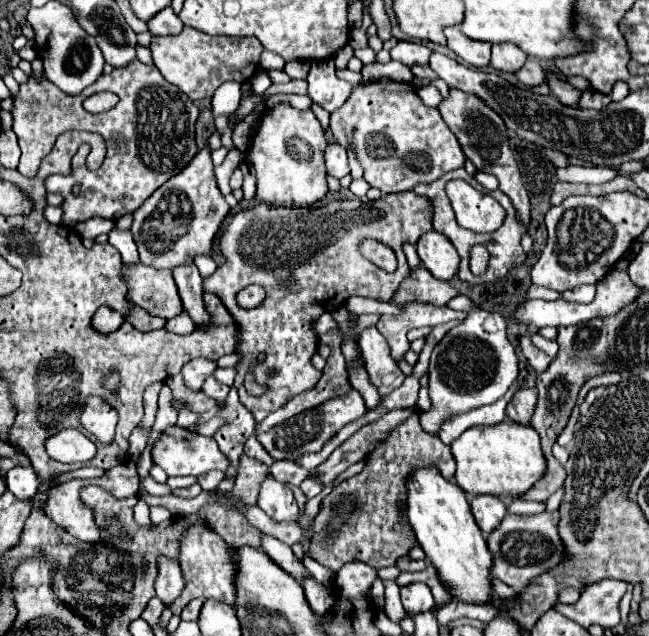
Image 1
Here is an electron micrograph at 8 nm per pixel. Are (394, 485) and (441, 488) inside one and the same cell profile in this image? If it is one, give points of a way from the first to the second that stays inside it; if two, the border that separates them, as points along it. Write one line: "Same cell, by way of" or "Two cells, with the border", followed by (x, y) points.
Two cells, with the border (404, 505), (407, 492), (405, 481), (408, 479), (409, 473), (413, 472), (413, 469), (421, 468), (425, 465), (436, 465), (448, 480), (454, 478)

